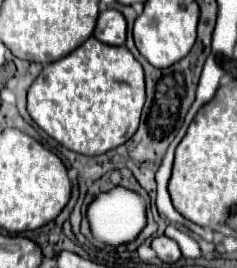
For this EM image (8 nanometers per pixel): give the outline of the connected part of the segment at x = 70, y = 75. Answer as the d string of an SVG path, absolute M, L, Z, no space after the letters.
M95 36L65 58L47 64L27 94L27 110L37 126L65 148L85 156L99 156L125 144L139 126L143 104L143 66L127 46L109 46Z

